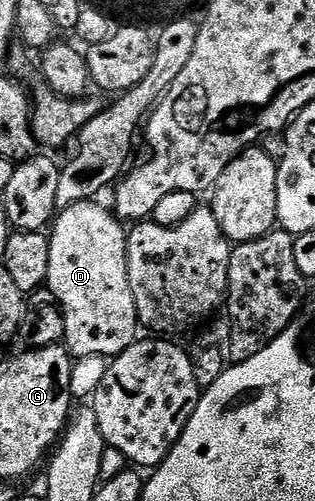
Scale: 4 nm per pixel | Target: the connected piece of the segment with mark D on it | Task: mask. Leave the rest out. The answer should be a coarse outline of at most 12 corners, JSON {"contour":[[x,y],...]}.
{"contour":[[58,211],[45,286],[76,359],[137,341],[124,223]]}

